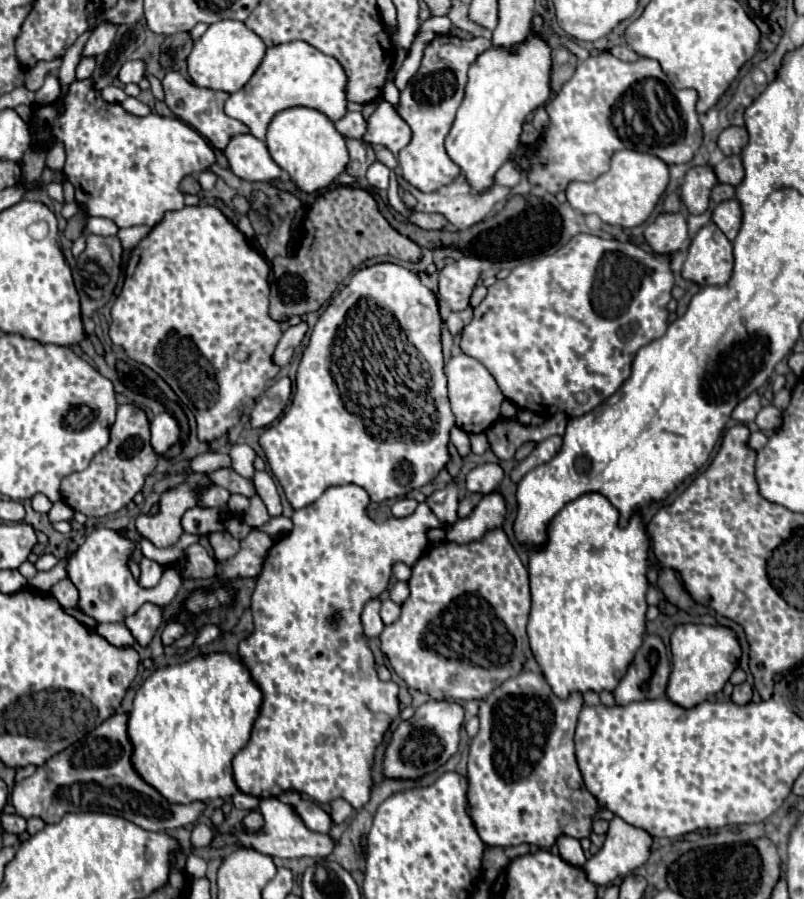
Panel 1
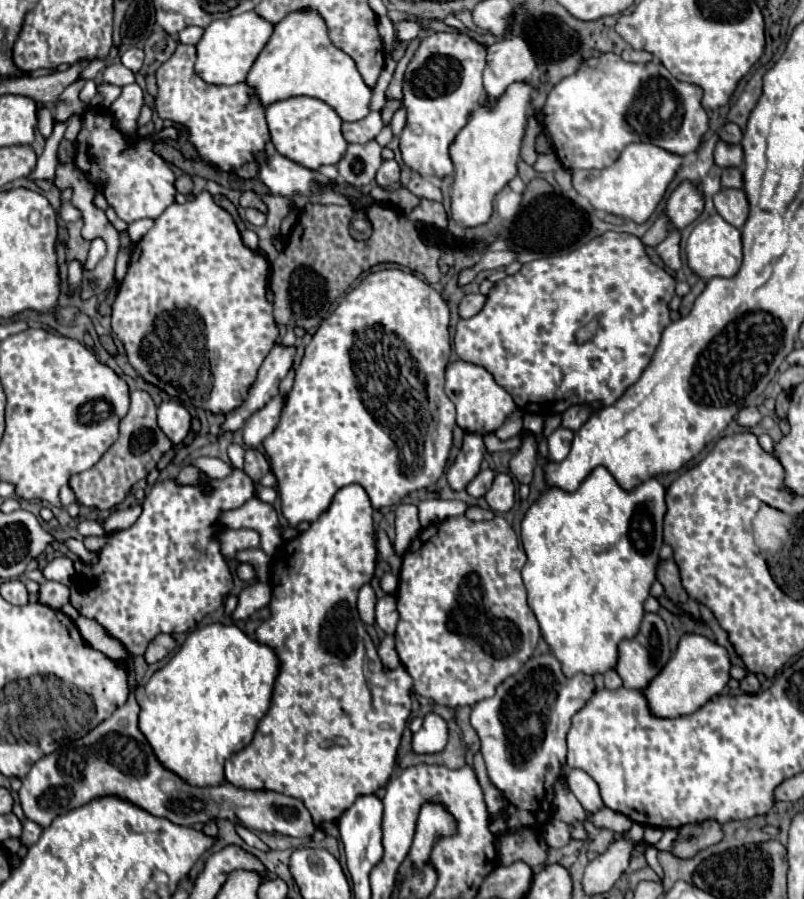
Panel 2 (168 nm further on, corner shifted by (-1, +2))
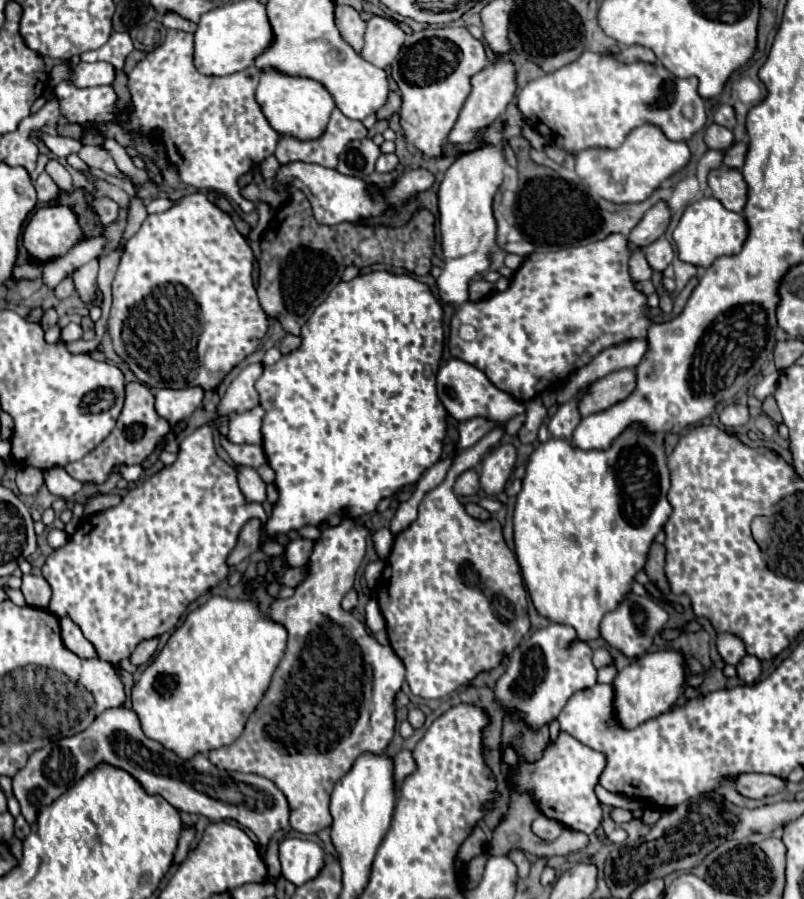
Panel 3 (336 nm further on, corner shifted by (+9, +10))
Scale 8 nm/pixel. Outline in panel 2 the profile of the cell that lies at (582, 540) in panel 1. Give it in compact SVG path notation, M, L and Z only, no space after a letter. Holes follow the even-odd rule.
M601 466L575 492L551 488L527 510L521 522L521 540L527 554L523 582L529 594L529 608L539 622L543 640L561 662L567 678L579 672L595 676L613 670L619 660L619 642L623 638L635 638L663 546L663 516L665 488L657 478L643 482L633 492L625 492Z

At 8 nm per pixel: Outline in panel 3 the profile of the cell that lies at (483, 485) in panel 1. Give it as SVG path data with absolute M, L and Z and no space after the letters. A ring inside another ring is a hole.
M467 470L463 472L457 480L455 480L455 486L453 486L455 494L457 496L473 496L479 492L479 476L475 470Z

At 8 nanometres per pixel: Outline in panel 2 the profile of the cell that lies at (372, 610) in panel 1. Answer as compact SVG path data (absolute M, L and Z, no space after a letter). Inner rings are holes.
M365 584L365 586L359 590L357 608L359 608L359 616L361 616L363 624L367 624L367 626L375 624L375 604L377 604L375 590L371 588L371 584Z

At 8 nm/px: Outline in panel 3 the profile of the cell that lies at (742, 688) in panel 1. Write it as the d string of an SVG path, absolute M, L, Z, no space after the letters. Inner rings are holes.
M753 656L741 658L741 662L737 664L737 674L745 684L753 684L761 676L761 660Z

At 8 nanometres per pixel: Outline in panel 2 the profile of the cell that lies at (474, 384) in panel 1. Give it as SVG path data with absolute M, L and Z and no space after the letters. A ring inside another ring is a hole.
M457 360L447 366L445 394L451 398L451 402L457 408L457 424L465 432L473 432L481 436L495 432L503 424L503 420L513 410L517 410L517 404L513 402L513 398L493 380L493 376L483 366L477 366L465 360Z

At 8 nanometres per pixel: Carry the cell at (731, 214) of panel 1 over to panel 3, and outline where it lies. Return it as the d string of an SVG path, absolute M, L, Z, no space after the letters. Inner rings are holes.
M715 168L709 172L709 188L713 196L733 212L741 212L747 202L747 182L743 180L741 170Z

